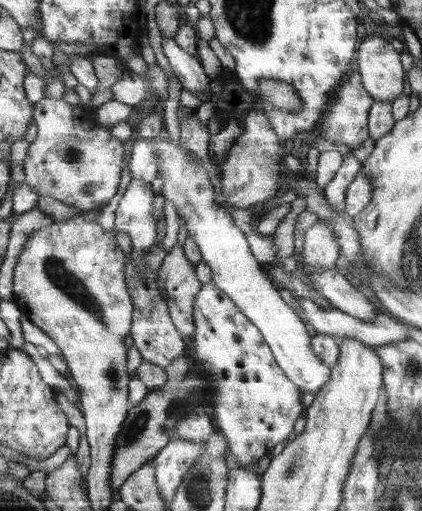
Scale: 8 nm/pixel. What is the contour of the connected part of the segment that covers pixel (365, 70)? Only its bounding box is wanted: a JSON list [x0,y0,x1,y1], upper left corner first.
[353,33,405,102]

